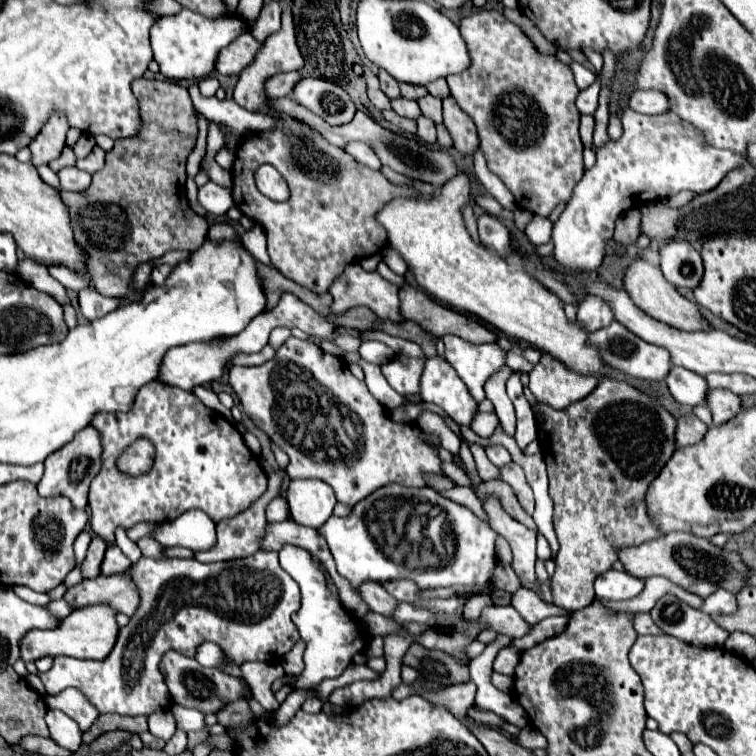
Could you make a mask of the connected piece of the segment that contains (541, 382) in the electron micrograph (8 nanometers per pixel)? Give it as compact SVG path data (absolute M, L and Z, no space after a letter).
M544 354L530 372L530 390L538 402L544 402L556 410L562 410L582 398L586 398L598 384L596 376L582 376L560 364L560 360Z

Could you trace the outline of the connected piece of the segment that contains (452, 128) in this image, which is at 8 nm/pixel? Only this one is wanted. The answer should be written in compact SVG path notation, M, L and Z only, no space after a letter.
M452 96L442 100L442 110L444 110L444 126L448 128L454 148L462 154L472 156L474 150L478 148L478 134L472 118L456 104Z

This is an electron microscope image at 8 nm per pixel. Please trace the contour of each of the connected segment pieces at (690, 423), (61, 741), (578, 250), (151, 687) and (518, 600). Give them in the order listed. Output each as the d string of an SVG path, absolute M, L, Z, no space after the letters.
M682 416L678 418L678 428L676 428L676 448L680 446L690 446L702 440L706 434L706 424L698 416Z
M48 710L46 724L48 724L48 730L50 730L50 738L58 746L62 746L62 748L66 748L70 752L76 752L80 748L82 732L80 732L78 724L72 718L68 718L64 712Z
M626 108L622 114L622 128L624 134L620 140L606 142L602 148L596 148L594 168L584 172L582 180L574 188L570 204L566 204L552 228L554 258L566 272L596 272L606 256L606 242L614 234L616 218L630 208L662 200L638 196L666 198L682 190L690 190L694 194L710 192L730 170L746 162L746 156L706 146L702 134L692 124L680 120L674 112L646 116Z
M256 552L254 556L248 556L248 558L240 558L240 560L228 560L228 562L212 562L212 564L202 564L194 558L170 558L170 560L150 560L150 558L140 558L134 566L132 566L132 580L134 584L138 586L138 592L140 592L140 606L136 610L136 614L130 618L130 624L124 626L120 630L120 636L116 640L116 646L114 650L110 652L108 658L104 660L78 660L78 658L68 658L68 656L56 656L54 658L54 666L44 672L44 674L38 674L40 680L44 682L44 688L46 688L46 694L50 696L56 696L60 694L60 690L66 690L66 688L76 688L80 690L84 696L88 696L88 702L100 712L100 714L106 714L106 712L116 712L116 714L122 714L122 716L150 716L152 712L160 710L160 708L166 708L170 704L170 694L168 694L168 688L164 684L164 678L158 670L158 664L162 660L162 656L168 652L168 650L178 650L182 652L184 656L194 656L196 652L196 646L202 644L202 642L214 642L218 644L226 656L230 656L236 664L242 664L246 660L262 660L262 662L268 662L272 658L282 658L284 654L290 652L290 648L300 640L300 634L292 622L292 614L300 608L300 588L298 584L294 584L294 580L290 578L290 574L286 574L280 564L278 564L278 552Z
M520 588L514 598L512 598L512 606L518 610L518 614L530 622L532 626L538 624L540 620L544 620L546 616L558 616L558 614L566 614L570 616L572 612L566 612L564 608L558 608L558 606L548 606L544 604L538 596L534 596L534 592L526 590L526 588Z

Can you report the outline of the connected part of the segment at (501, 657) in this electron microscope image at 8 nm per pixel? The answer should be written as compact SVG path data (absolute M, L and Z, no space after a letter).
M514 646L504 648L496 656L494 672L500 672L500 674L506 674L506 676L514 676L514 670L518 666L518 660L520 660L520 650L518 648L514 648Z

